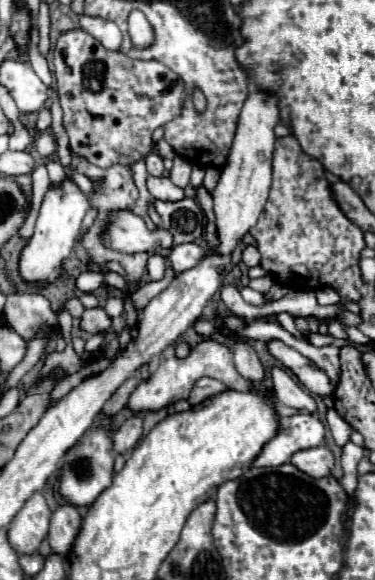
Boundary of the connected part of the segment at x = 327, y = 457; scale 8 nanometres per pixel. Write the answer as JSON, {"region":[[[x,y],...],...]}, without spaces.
{"region":[[[326,445],[314,447],[314,449],[304,449],[292,455],[290,459],[300,471],[304,471],[310,477],[326,477],[330,475],[330,469],[334,467],[334,455]]]}

